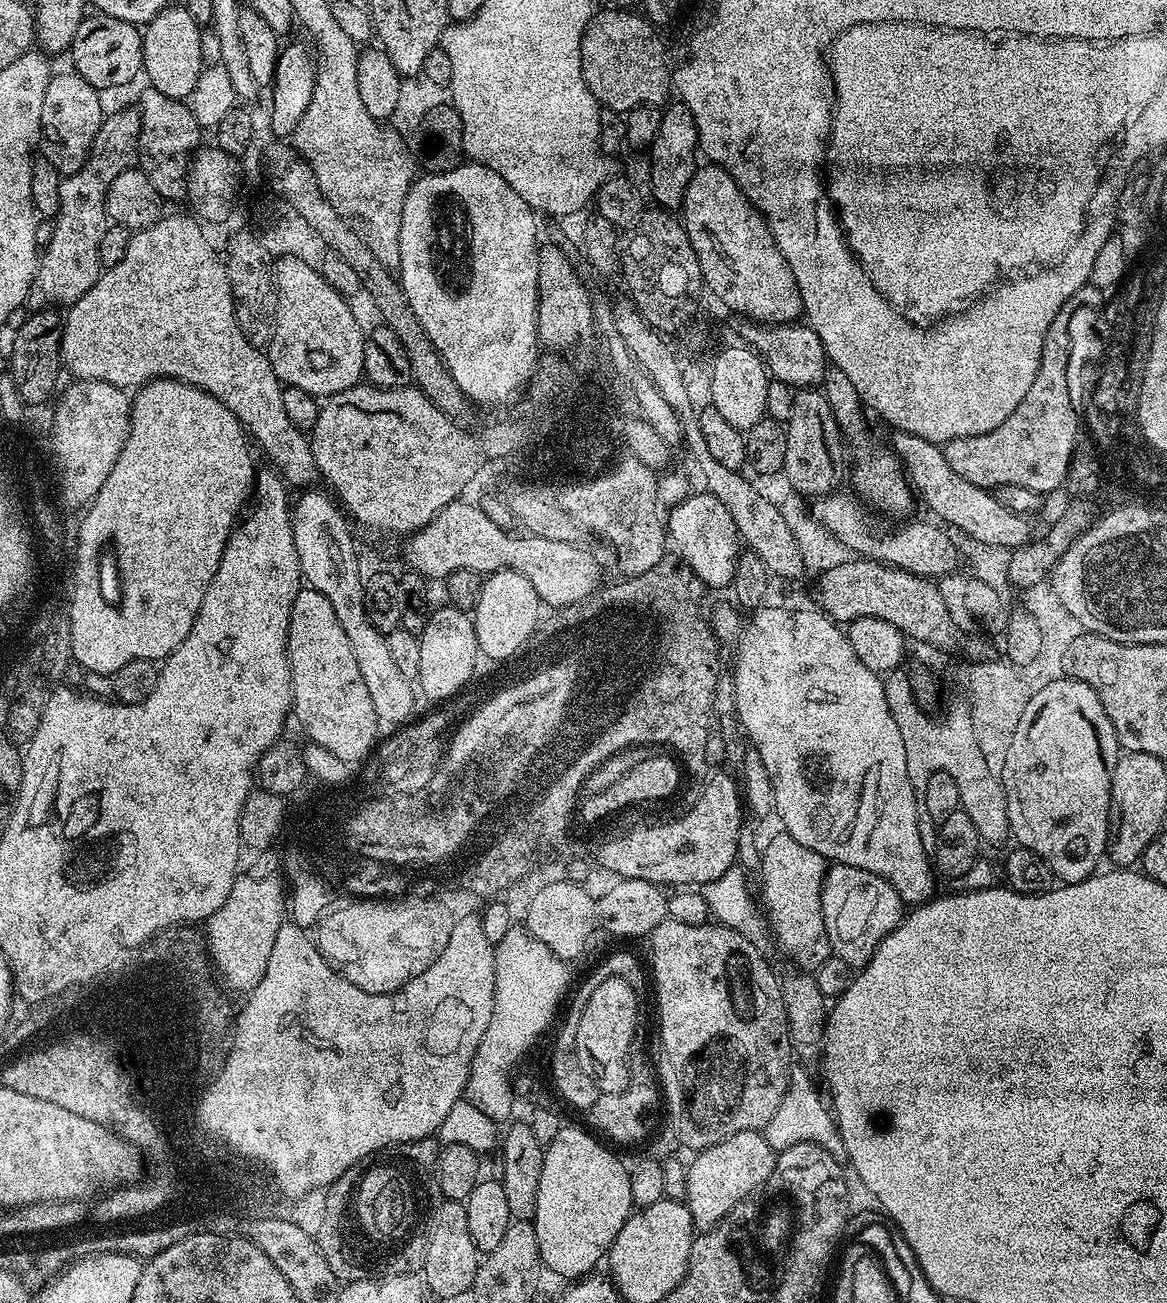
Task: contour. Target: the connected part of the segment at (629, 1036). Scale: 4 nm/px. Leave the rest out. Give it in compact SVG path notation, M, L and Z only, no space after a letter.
M611 976L590 994L586 1010L578 1022L578 1062L594 1082L597 1093L621 1092L630 1079L632 1043L636 1040L636 1023L640 1020L638 994L621 976Z

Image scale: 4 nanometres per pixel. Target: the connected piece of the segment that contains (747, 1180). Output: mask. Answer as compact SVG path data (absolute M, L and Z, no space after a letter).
M739 1131L729 1140L723 1140L712 1147L701 1149L693 1161L690 1160L687 1172L687 1198L685 1203L691 1212L693 1225L699 1231L708 1231L716 1227L726 1214L731 1212L739 1203L745 1201L756 1188L771 1179L776 1165L777 1153L766 1142L761 1131Z

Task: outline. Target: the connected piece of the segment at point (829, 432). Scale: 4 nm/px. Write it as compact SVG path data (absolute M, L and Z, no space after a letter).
M815 387L801 388L793 391L794 410L790 410L790 418L786 421L784 433L786 434L786 462L784 463L783 476L788 479L792 491L801 497L812 496L819 498L837 491L840 480L840 440L842 433L834 414L830 410L830 402L823 391Z

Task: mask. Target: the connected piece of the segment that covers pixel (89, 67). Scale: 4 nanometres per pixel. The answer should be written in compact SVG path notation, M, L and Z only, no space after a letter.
M103 14L85 15L70 47L71 67L76 75L98 90L120 88L123 84L130 83L136 75L141 75L144 67L143 41L141 29L130 22L122 22L122 18Z

